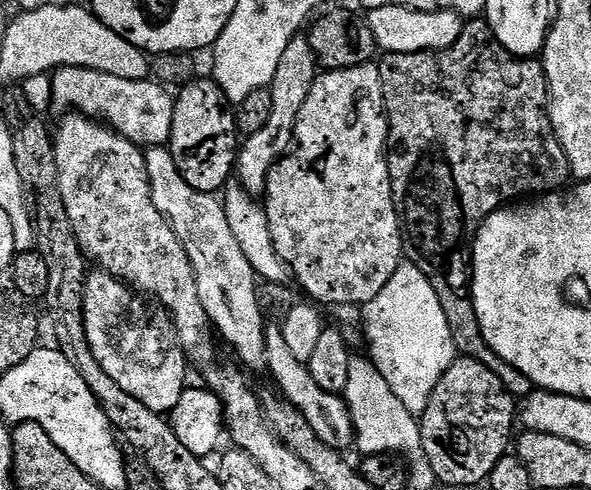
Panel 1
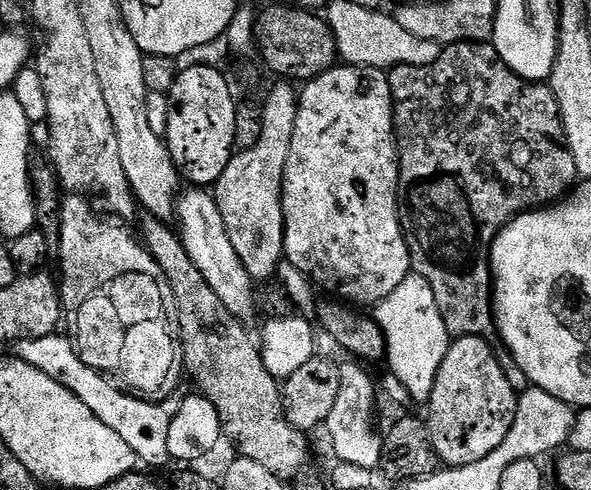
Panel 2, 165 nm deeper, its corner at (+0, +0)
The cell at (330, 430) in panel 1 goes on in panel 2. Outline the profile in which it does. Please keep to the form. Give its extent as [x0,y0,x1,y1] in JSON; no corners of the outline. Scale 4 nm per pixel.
[176,190,258,322]

